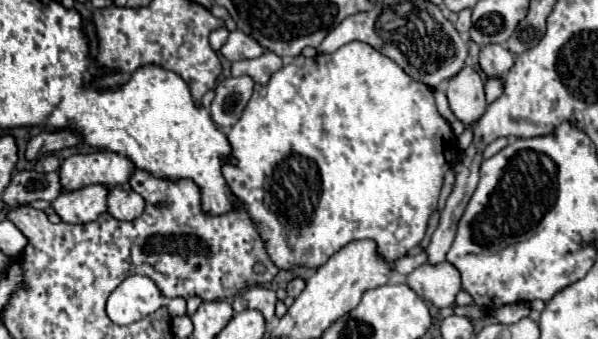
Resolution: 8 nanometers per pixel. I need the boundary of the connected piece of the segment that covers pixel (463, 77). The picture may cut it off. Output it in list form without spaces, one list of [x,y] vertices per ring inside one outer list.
[[[463,67],[447,81],[447,99],[455,117],[471,127],[487,109],[481,75],[473,67]]]

